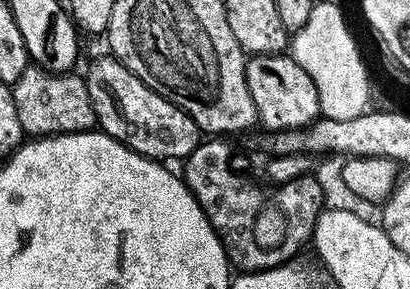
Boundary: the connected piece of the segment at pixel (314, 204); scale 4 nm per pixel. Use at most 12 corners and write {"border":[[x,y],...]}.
{"border":[[206,138],[184,179],[239,273],[283,267],[324,209],[311,175],[253,184]]}

